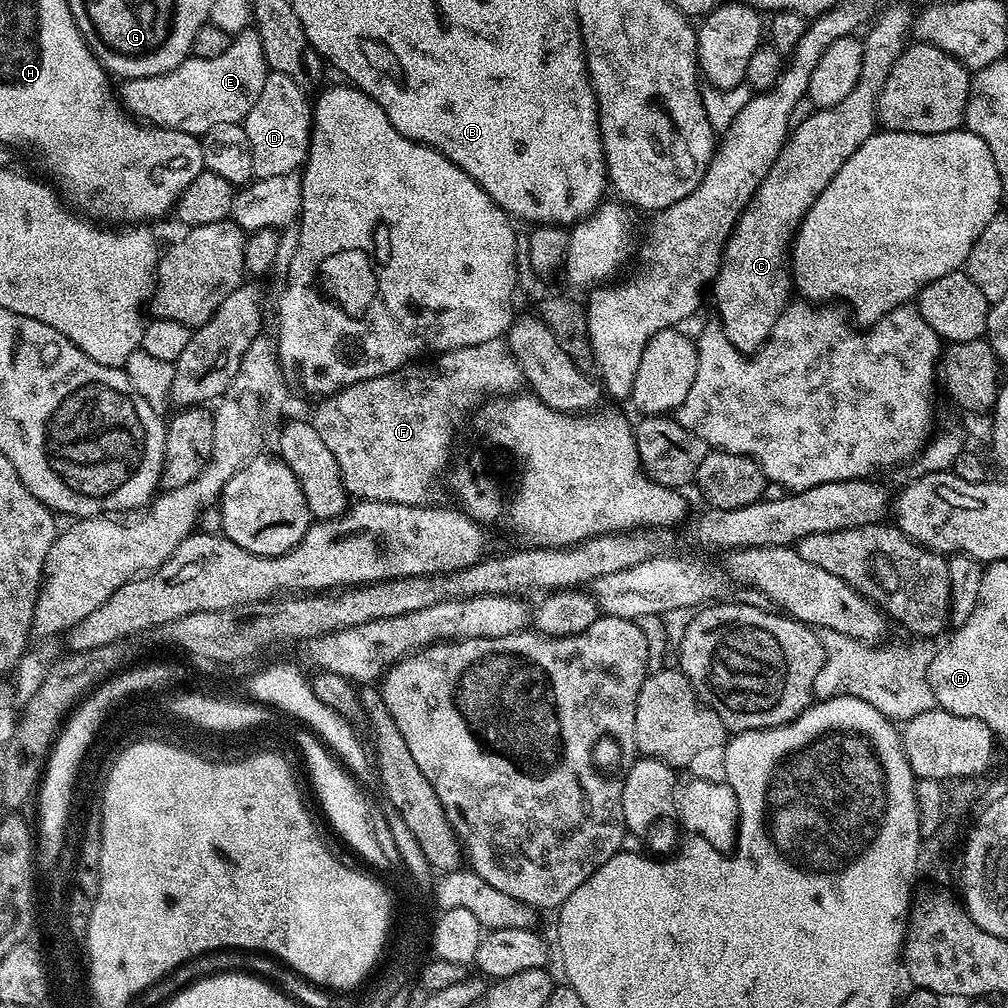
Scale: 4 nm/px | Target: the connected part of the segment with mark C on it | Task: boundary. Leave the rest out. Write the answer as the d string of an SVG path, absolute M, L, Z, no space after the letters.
M892 4L881 7L877 11L870 27L863 33L864 49L862 50L862 74L858 82L854 82L854 90L829 108L816 108L789 131L788 141L782 146L774 166L766 174L766 178L758 186L755 196L747 208L740 214L728 242L724 246L723 259L720 261L720 273L710 288L710 296L716 299L716 312L721 324L724 325L726 338L739 352L755 354L768 341L778 318L790 303L790 245L795 237L797 228L804 220L804 215L814 206L818 194L830 186L834 174L846 166L846 158L862 146L877 131L878 98L882 94L882 86L886 86L886 78L890 78L890 70L894 70L894 62L908 47L910 37L914 32L914 12L904 4Z

